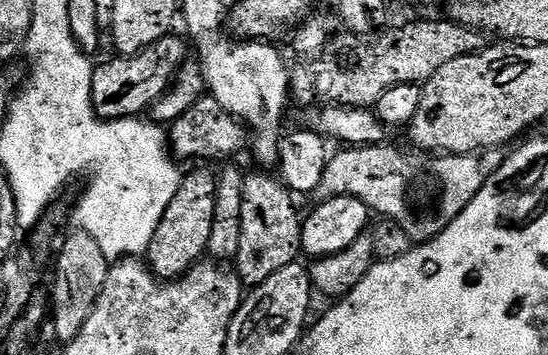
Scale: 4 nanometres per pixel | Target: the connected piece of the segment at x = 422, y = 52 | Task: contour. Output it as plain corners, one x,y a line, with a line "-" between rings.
451,18
432,19
429,23
408,23
397,31
388,31
385,35
373,34
364,38
349,33
329,38
327,47
319,55
304,61
304,64
292,71
290,75
290,99
294,104
301,103
304,109
319,109
321,107
354,107
357,109
375,108
378,97
386,93
394,85
420,85
432,77
434,73
449,61
458,57
473,55
483,51
486,46
486,36
482,31
466,27
461,23
453,23

